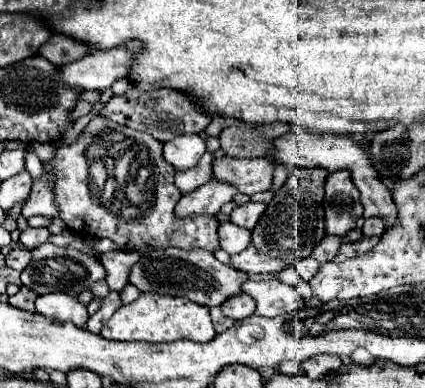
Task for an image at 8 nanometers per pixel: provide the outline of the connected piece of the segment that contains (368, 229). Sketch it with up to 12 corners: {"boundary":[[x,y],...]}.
{"boundary":[[380,217],[364,221],[364,237],[382,237],[386,233]]}

